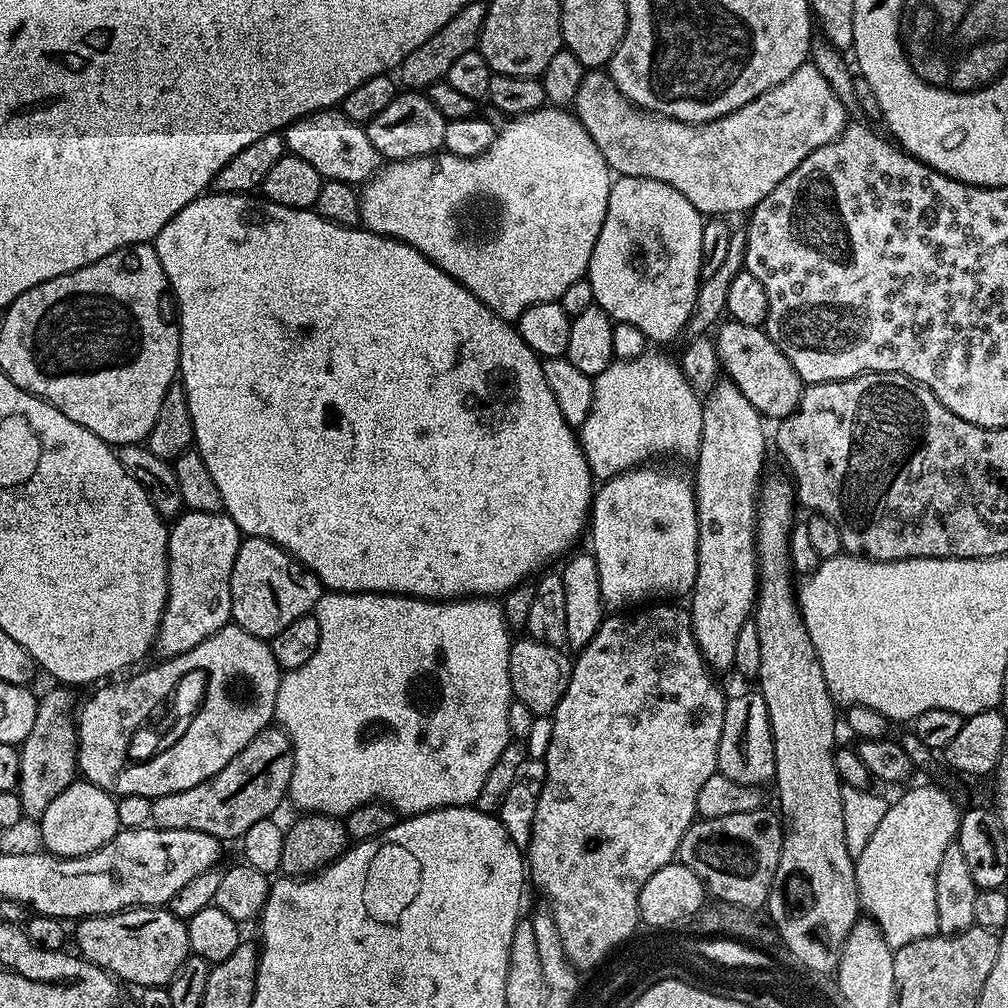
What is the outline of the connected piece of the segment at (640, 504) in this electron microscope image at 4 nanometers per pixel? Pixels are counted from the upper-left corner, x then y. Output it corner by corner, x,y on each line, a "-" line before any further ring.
637,466
620,472
603,481
595,489
590,509
590,536
592,532
592,545
590,551
598,562
598,586
602,588
602,602
608,610
632,610
637,606
647,605
649,602
659,601
661,598
676,598
672,596
687,597
694,586
694,578
698,574
698,518
696,517
696,494
694,484
680,472
672,468
648,468
652,466

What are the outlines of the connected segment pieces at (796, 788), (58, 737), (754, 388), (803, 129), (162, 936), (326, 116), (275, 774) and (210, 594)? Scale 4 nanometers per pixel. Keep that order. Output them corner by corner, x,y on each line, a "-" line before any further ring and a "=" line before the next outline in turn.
781,474
781,476
768,476
763,477
762,483
760,485
760,491
758,493
758,499
756,501
756,566
758,569
758,587
756,589
756,603
754,605
754,623
756,629
758,630
758,643
762,646
762,666
760,667
760,675
758,677
758,691
762,694
762,698
766,702
766,710
768,711
768,717
770,718
770,726
772,727
772,741
774,742
774,758
776,759
776,774
774,777
774,785
776,784
776,796
780,799
780,808
778,807
779,815
782,817
782,823
784,826
784,845
782,846
782,858
778,858
778,870
774,874
776,877
776,892
772,892
772,897
770,898
770,911
772,916
776,916
778,921
778,926
780,927
780,932
784,932
784,937
786,937
787,944
792,944
792,952
796,952
796,956
800,956
800,960
808,960
808,965
812,968
830,968
832,970
832,960
836,960
836,951
840,945
840,940
844,940
844,932
848,932
848,924
852,924
852,912
856,912
856,902
860,899
858,894
858,886
856,885
856,862
853,856
850,854
850,850
846,850
846,826
842,822
842,798
846,795
845,789
840,783
838,774
834,770
834,752
838,747
838,741
836,741
836,711
838,711
837,705
834,703
832,696
828,693
828,687
826,686
826,678
822,674
822,666
818,662
818,654
814,650
814,642
810,642
810,636
808,631
804,626
804,619
800,616
800,605
798,603
797,593
794,591
794,584
792,588
792,571
794,571
793,565
788,559
788,536
792,533
792,526
794,523
794,517
792,517
792,504
794,505
794,485
787,475
=
52,686
48,693
39,697
37,706
37,718
34,728
22,744
20,749
20,782
18,791
20,794
20,808
25,817
39,818
77,779
78,769
76,766
76,717
74,713
78,708
78,699
71,687
=
729,319
715,329
714,343
716,359
723,375
732,380
738,390
742,390
746,402
750,402
750,406
754,406
761,416
779,422
785,420
798,406
806,385
794,366
790,366
790,358
786,358
786,354
774,346
763,327
742,326
737,320
=
811,62
794,70
786,82
766,90
766,94
758,94
758,98
746,102
746,106
734,110
729,116
711,120
708,124
683,124
636,107
620,93
611,75
604,70
585,71
574,101
576,119
582,122
586,134
594,138
594,146
602,150
602,158
606,158
613,173
666,182
666,186
674,186
674,190
678,190
678,194
689,200
701,214
712,218
724,214
720,212
747,213
756,208
758,202
762,202
762,198
786,178
786,174
793,172
806,157
814,154
814,150
840,136
846,127
844,112
846,106
=
141,906
110,915
83,917
75,928
77,951
85,959
135,987
165,987
190,955
187,923
164,906
=
340,110
313,112
289,124
282,132
284,147
291,155
302,158
318,170
324,180
337,180
353,186
363,186
380,171
382,158
374,150
365,125
356,124
=
269,726
260,731
254,739
252,739
246,747
238,754
234,754
234,758
230,758
230,762
226,762
226,766
222,766
222,770
218,770
218,774
214,774
210,778
206,778
206,782
198,782
198,786
190,786
190,790
178,790
174,794
162,794
155,797
152,801
152,824
158,828
166,830
198,830
202,834
210,834
214,838
218,838
222,842
228,842
235,838
243,838
250,826
258,822
260,819
266,819
273,815
272,811
279,806
280,803
285,803
288,795
288,787
290,786
290,778
294,770
294,750
292,743
288,737
288,733
279,726
=
183,511
175,517
168,529
168,601
162,614
160,629
156,635
155,651
161,657
170,657
194,650
198,642
210,638
218,629
232,620
230,598
230,574
234,570
234,558
240,549
240,527
228,517
228,513

